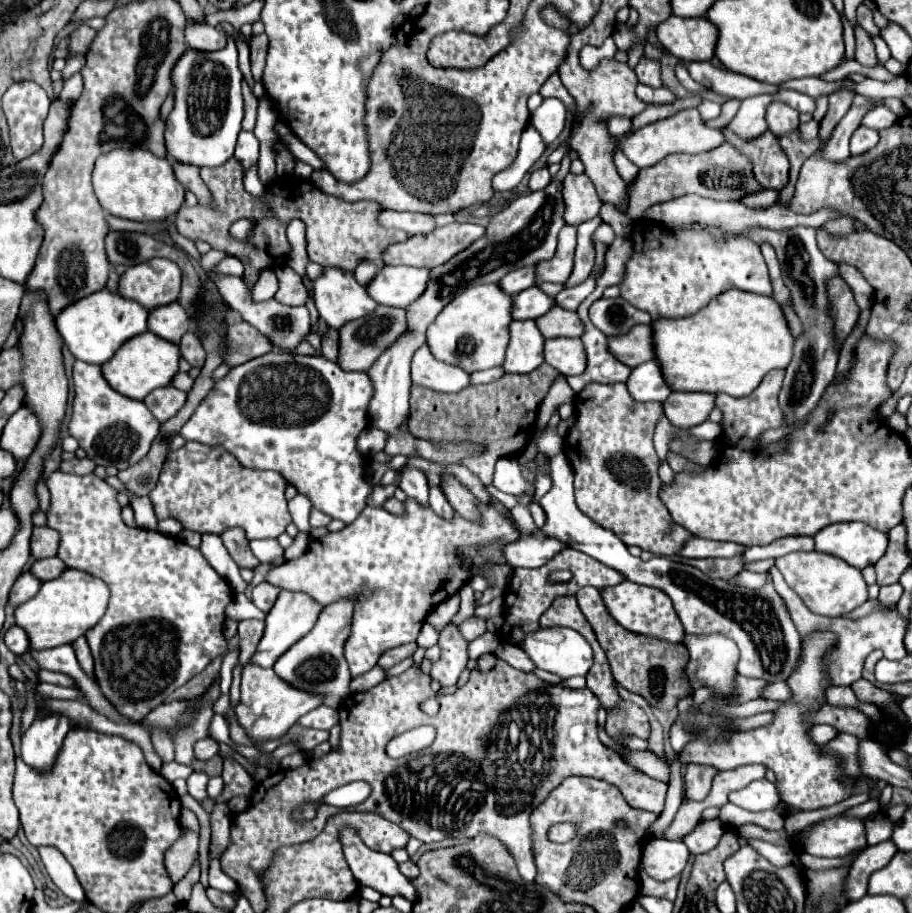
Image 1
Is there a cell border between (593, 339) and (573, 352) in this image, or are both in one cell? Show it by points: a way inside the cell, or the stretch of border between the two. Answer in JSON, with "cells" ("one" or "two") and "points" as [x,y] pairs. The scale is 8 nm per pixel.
{"cells":"two","points":[[567,377],[581,375],[587,368],[587,354],[581,337]]}

